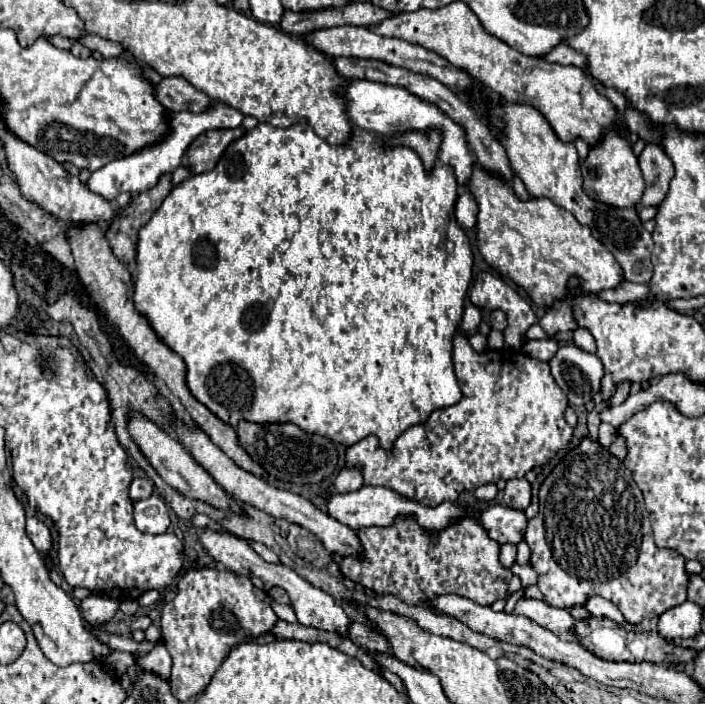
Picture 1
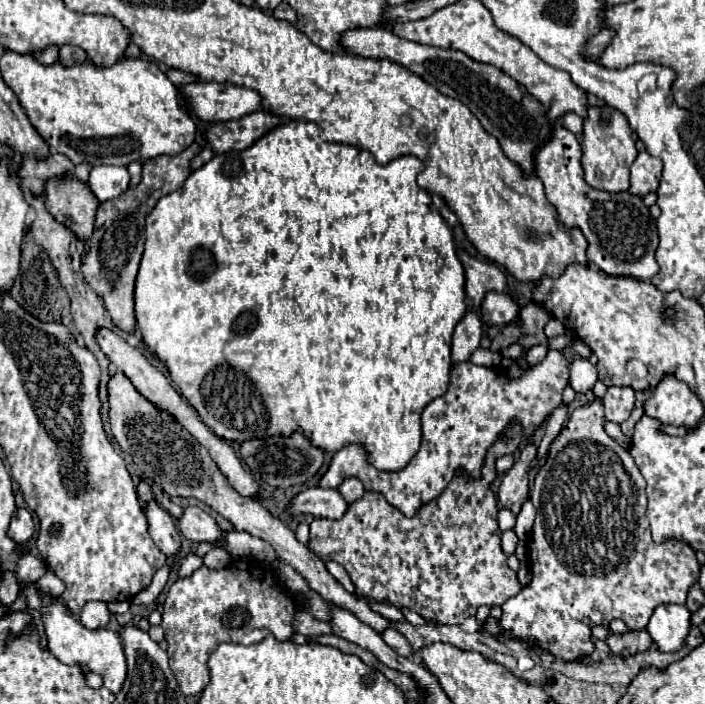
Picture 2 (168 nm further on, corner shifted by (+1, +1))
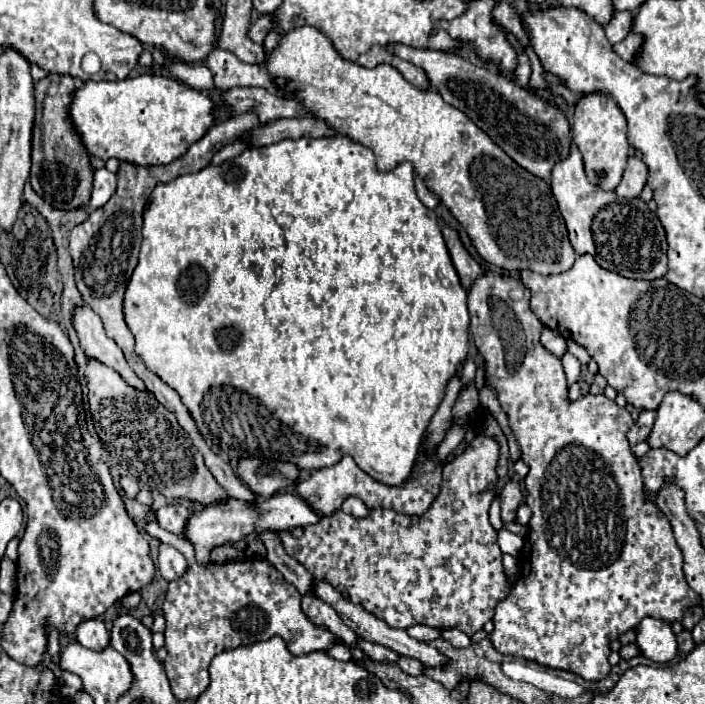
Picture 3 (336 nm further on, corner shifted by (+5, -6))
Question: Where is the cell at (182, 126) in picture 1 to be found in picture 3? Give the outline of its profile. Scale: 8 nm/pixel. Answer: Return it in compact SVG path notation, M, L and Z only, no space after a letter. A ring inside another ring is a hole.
M103 167L103 169L97 169L97 171L95 171L95 181L93 181L91 199L89 199L89 205L87 205L89 211L95 211L97 207L103 207L103 205L111 199L115 187L117 187L117 177L115 177L115 173L107 171L105 167Z

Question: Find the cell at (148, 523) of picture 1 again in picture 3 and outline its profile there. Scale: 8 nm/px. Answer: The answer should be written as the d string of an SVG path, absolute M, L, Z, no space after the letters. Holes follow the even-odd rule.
M171 545L159 547L159 571L163 579L173 581L179 579L187 571L187 559Z

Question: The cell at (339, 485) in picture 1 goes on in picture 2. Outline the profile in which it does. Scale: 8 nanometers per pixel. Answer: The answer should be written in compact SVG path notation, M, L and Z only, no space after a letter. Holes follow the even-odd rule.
M351 476L351 478L345 478L337 490L341 492L341 496L343 496L347 502L359 500L359 498L363 496L363 492L365 492L361 480L357 480L357 478L353 478L353 476Z

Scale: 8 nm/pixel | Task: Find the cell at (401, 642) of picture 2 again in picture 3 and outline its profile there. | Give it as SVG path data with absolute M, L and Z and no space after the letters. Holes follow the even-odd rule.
M401 657L399 659L399 667L403 673L407 675L421 675L423 673L423 665L417 659L409 659L409 657ZM403 661L403 663L401 663Z

